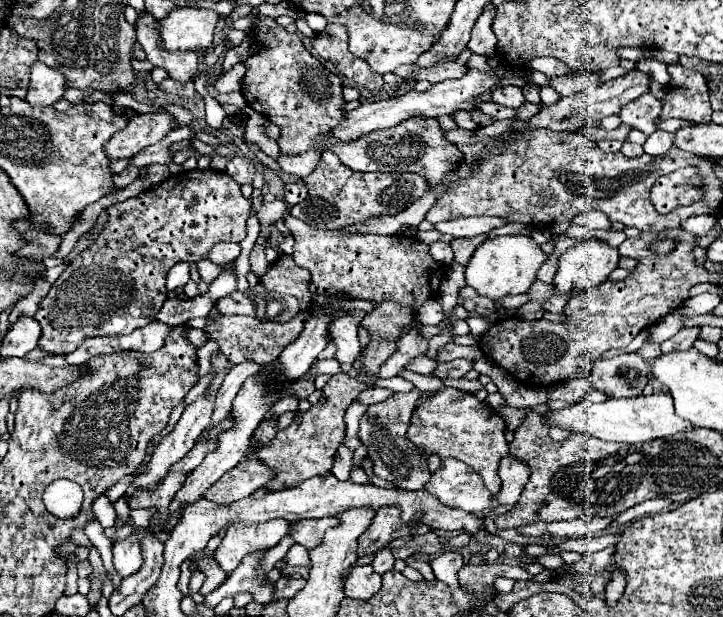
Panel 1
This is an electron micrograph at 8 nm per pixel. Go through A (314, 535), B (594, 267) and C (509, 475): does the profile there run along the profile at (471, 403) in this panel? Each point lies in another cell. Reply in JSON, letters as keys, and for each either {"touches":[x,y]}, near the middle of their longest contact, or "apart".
{"A":"apart","B":"apart","C":{"touches":[499,475]}}

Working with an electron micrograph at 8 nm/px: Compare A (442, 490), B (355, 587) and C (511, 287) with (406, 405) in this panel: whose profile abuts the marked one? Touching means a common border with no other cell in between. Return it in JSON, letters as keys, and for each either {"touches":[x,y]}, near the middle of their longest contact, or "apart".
{"A":{"touches":[427,481]},"B":"apart","C":"apart"}

